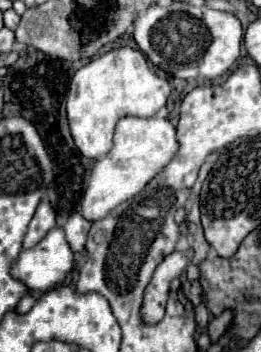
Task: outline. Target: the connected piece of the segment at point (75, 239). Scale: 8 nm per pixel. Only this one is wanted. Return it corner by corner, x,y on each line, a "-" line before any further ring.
72,214
72,216
68,218
68,222
64,224
66,240
68,240
68,244
70,244
70,248
72,248
74,252
84,250
86,236
88,236
88,228
90,228
90,222
84,220
80,214

